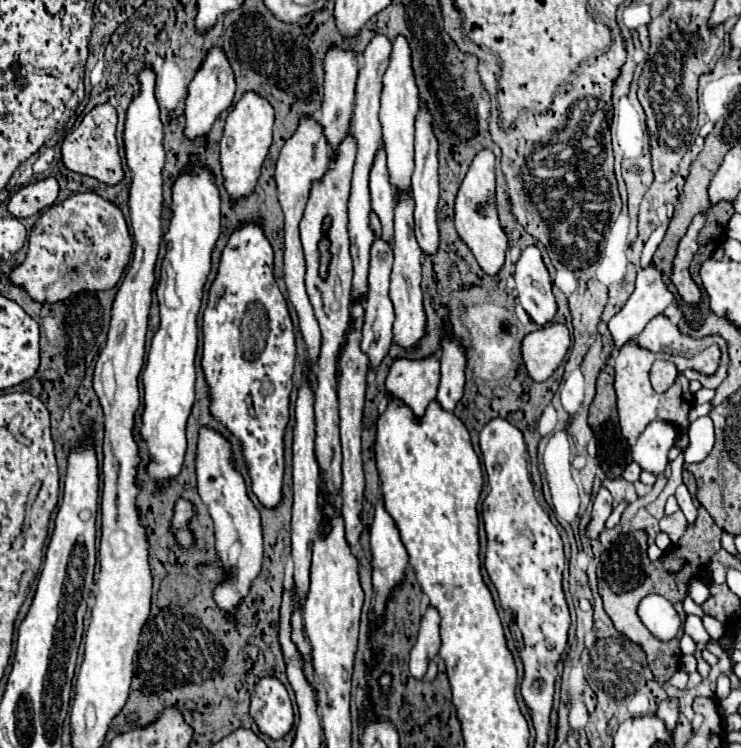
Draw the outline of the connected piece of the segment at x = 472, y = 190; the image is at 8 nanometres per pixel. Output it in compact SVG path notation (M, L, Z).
M480 150L474 158L474 162L468 168L468 174L462 180L462 186L456 194L454 202L454 224L458 230L458 236L466 242L466 246L472 250L476 262L480 268L494 276L500 272L504 266L504 254L508 248L508 240L504 230L500 228L498 222L498 212L496 212L496 202L494 202L494 192L496 192L496 182L494 182L494 154L492 150Z

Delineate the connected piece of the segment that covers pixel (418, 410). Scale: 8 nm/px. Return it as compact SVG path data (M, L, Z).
M436 356L424 360L394 360L386 378L388 400L400 400L416 418L422 418L426 406L436 398L440 380L440 362Z

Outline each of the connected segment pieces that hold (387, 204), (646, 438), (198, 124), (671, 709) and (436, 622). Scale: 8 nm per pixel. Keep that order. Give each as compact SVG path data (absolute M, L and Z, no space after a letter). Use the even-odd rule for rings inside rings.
M384 148L378 152L372 172L370 172L370 196L372 196L372 210L376 212L384 242L392 246L392 220L394 220L394 190L390 186L390 176L386 168L386 154Z
M654 420L646 426L632 448L634 460L642 470L662 474L668 464L668 450L674 446L678 428L668 420Z
M212 48L188 88L188 98L186 98L186 108L184 108L184 116L186 116L184 136L188 140L206 140L206 134L210 132L216 118L224 110L230 108L230 104L234 100L234 88L236 88L234 74L232 74L232 68L230 68L222 48Z
M666 698L660 702L658 710L656 710L656 716L660 716L664 722L666 722L666 728L672 732L676 722L678 722L678 698Z
M428 608L420 630L418 630L418 640L414 648L410 650L410 676L416 680L422 680L428 668L428 662L438 654L440 650L440 614L436 608Z

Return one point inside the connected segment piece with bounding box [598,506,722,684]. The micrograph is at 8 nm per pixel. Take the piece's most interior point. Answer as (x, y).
(625, 575)

